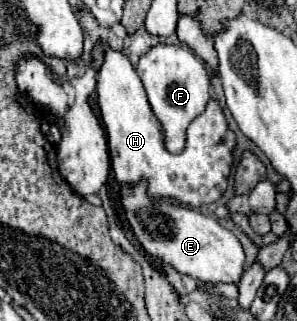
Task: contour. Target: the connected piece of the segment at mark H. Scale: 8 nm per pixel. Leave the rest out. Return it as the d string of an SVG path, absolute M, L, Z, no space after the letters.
M106 47L104 63L98 69L96 93L102 121L108 133L112 169L120 183L136 183L140 179L148 179L148 193L152 197L174 199L188 207L212 203L226 191L236 135L228 129L222 109L214 99L208 103L206 111L188 127L184 151L172 155L164 147L162 125L152 113L144 93L144 83L136 75L124 51Z

